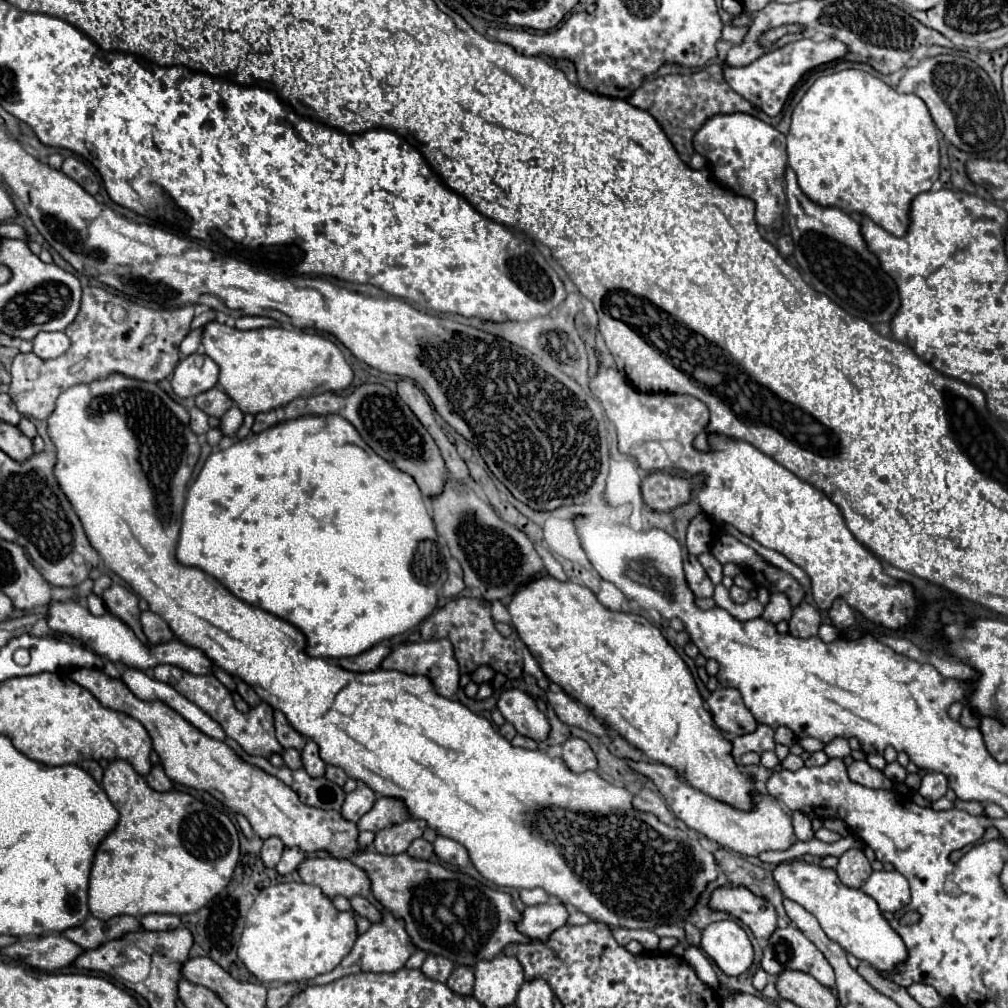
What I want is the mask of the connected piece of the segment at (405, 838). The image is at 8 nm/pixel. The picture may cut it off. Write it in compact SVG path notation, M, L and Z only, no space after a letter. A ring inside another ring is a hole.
M407 818L403 824L397 824L397 826L379 830L379 832L375 834L373 848L375 848L379 854L385 854L385 856L403 854L415 838L421 838L421 836L423 836L425 828L427 828L427 822L425 822L425 820Z

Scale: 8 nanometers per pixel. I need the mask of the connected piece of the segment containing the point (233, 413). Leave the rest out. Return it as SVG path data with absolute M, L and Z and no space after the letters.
M231 406L223 416L221 416L221 432L225 436L233 436L237 432L237 428L241 426L243 422L243 412L237 408L237 406Z

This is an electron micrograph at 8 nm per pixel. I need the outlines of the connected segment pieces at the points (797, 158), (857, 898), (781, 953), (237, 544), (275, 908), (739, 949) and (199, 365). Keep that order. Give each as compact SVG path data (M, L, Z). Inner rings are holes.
M841 70L837 74L829 74L829 76L821 76L817 78L817 82L807 90L807 94L803 96L803 100L797 104L793 118L791 118L791 130L787 134L787 156L789 156L789 166L795 170L797 180L801 190L805 190L805 194L809 194L809 198L813 198L813 202L817 202L819 206L837 206L839 210L845 210L847 214L861 214L869 220L873 220L877 226L885 228L887 232L891 232L893 236L905 236L907 228L911 224L909 212L911 212L911 202L917 194L929 192L933 182L939 180L939 140L937 140L937 128L927 112L925 102L915 96L915 94L899 94L895 92L891 86L887 86L883 80L863 72L863 70Z
M795 860L779 864L773 870L773 878L787 900L797 902L807 912L811 912L819 920L825 934L855 958L869 962L877 970L893 970L897 962L907 958L903 940L883 918L875 900L857 888L847 888L845 884L841 884L833 868Z
M795 926L777 928L763 952L761 966L767 974L777 976L783 970L801 970L817 978L823 986L835 986L835 972L823 952Z
M337 414L285 420L259 434L247 436L231 444L227 450L213 452L207 458L197 480L189 488L187 502L183 508L183 526L181 526L179 546L177 546L177 560L185 566L195 566L207 572L209 576L217 578L227 590L231 590L243 602L257 606L261 610L267 610L287 620L295 628L299 628L307 638L305 652L309 656L319 656L319 658L357 656L369 650L371 646L375 646L377 642L389 640L407 630L415 629L435 610L439 580L441 580L441 586L445 582L445 564L443 564L441 548L437 544L437 532L415 480L403 470L397 470L393 464L385 462L381 456L377 456L363 442L363 438L357 434L353 424Z
M281 882L261 890L255 898L237 954L259 982L305 982L339 966L355 940L355 912L339 912L319 886Z
M733 920L709 924L701 936L701 950L727 976L739 976L753 964L753 946L749 936Z
M191 354L183 358L173 374L171 386L179 398L189 398L211 390L217 384L219 366L207 354Z

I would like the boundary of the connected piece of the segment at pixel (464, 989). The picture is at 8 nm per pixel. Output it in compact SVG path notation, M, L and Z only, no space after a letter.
M457 966L453 972L451 972L451 976L449 976L449 980L447 980L447 986L453 990L453 992L457 992L457 994L461 994L461 996L469 996L471 992L473 992L473 970L469 968L469 966Z

